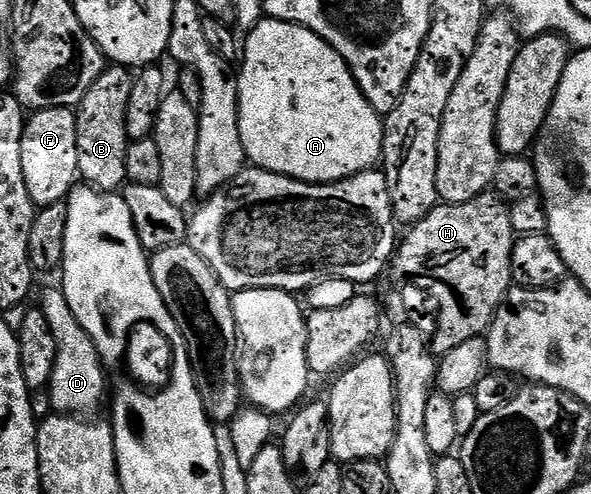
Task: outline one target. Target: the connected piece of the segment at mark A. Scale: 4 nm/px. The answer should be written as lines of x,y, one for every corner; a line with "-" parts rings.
261,18
261,21
249,32
249,37
243,40
243,56
245,61
241,64
241,72
237,76
237,89
239,90
239,134
243,138
245,155
250,165
274,172
280,176
289,176
293,180
305,180
309,184
334,184
337,180
345,180
360,172
368,172
382,159
382,144
384,130
382,117
367,102
361,88
355,82
351,70
343,62
343,58
323,38
319,38
311,30
286,20
270,20

